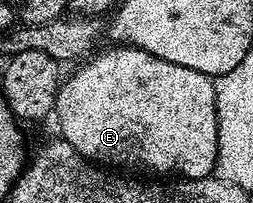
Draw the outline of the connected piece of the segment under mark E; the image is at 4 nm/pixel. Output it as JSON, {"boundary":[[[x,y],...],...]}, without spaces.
{"boundary":[[[119,44],[111,49],[115,50],[97,55],[92,62],[84,61],[84,66],[60,85],[54,113],[59,114],[58,133],[63,141],[73,144],[83,158],[111,168],[132,162],[152,170],[155,176],[212,177],[219,147],[214,81],[193,68],[166,62],[135,46]]]}

